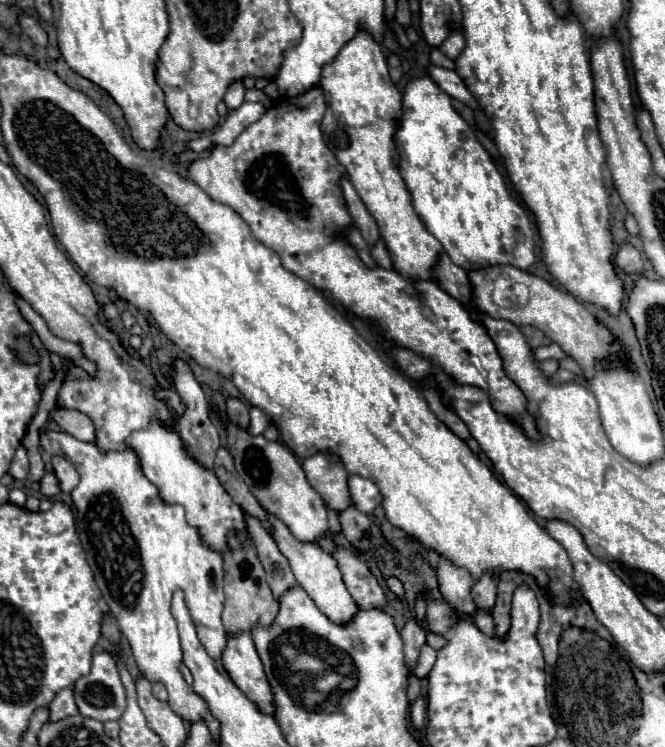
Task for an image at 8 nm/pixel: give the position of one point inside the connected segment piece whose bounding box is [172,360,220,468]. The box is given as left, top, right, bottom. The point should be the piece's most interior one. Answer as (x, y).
(199, 434)

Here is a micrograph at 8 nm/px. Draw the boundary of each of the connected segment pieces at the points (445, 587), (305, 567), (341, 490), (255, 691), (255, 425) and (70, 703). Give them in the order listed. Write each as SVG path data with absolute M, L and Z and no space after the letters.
M440 558L438 564L438 588L442 598L452 606L462 616L472 616L476 614L476 606L472 602L470 590L472 590L472 578L464 568L454 566L450 560Z
M270 516L270 522L274 526L274 534L272 538L276 540L280 552L288 558L290 566L292 566L292 572L298 580L298 584L308 592L308 596L314 600L314 604L332 620L340 626L340 622L348 622L348 618L352 618L352 614L356 614L358 606L354 602L354 598L348 594L348 588L344 586L344 580L340 578L340 568L336 566L336 560L326 554L324 550L318 548L318 544L306 544L306 542L300 542L296 540L290 530L280 522L276 520L274 516Z
M318 452L304 460L304 472L310 486L322 496L324 504L340 514L344 506L352 506L348 492L348 472L340 458L330 452Z
M240 632L236 636L228 636L226 650L222 654L222 666L228 670L230 678L236 682L264 714L276 716L276 702L272 694L272 686L266 680L262 660L254 648L252 636Z
M252 408L252 422L250 422L248 432L252 436L256 436L256 434L262 434L264 428L266 428L266 414L262 410L258 410L258 408Z
M64 688L60 694L56 694L56 698L50 702L50 722L58 722L60 718L68 718L78 714L78 708L74 704L74 696L72 696L72 688Z

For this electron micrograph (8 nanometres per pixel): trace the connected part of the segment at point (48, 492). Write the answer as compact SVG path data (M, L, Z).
M54 472L44 474L44 478L40 480L40 492L44 496L48 496L48 498L52 498L52 496L56 496L60 492L60 484L58 484L58 478L56 478Z

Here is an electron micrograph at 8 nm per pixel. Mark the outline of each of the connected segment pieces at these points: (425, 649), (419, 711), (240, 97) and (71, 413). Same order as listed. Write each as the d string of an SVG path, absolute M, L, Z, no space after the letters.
M424 644L424 646L422 646L422 652L420 652L420 658L418 658L418 666L416 666L414 674L416 674L418 678L424 678L424 676L432 670L434 660L436 660L436 650L434 650L432 646Z
M418 694L418 698L414 700L412 708L410 708L410 716L412 716L412 724L416 730L420 730L424 726L424 718L426 718L426 696Z
M234 82L234 84L228 88L228 92L226 92L226 96L224 96L224 102L226 102L226 106L228 106L230 110L238 108L238 106L244 102L244 86L242 86L242 82Z
M58 406L52 410L50 418L60 426L60 430L72 434L74 438L82 442L94 442L94 424L86 414L72 408Z

